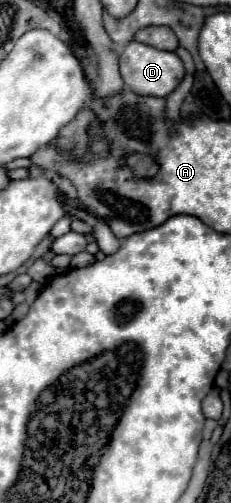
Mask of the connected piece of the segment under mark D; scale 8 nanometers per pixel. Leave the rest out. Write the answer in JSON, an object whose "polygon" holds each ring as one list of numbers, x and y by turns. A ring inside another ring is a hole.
{"polygon":[[132,41,120,55,120,75,124,79,124,85,132,89,138,95,154,95,154,97,166,97,170,95,178,83,184,77,184,65,182,59,172,51,160,51,152,49,144,43]]}

